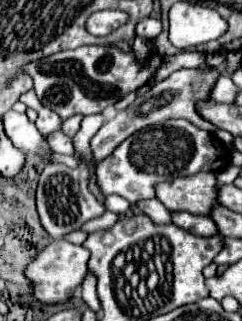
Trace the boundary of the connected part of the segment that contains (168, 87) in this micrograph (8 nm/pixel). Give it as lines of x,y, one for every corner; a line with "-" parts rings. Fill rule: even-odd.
211,66
183,68
183,70
173,72
163,82
155,84
145,96
139,96
127,110
119,112
113,120
109,120
107,124
103,124
99,128
99,132
91,140
91,150
95,152
95,160
107,158
115,150
115,146
121,144
133,132
137,132
137,130
141,130
145,126
151,126
155,122
169,120
169,118
187,118
187,120
191,120
191,124
195,124
195,126
199,126
203,130
215,132
217,128
211,122
207,122
205,118
201,118
201,114
197,114
197,102
207,102
209,100
209,92
211,92
215,80
219,78
219,74
221,74
221,70
211,68

